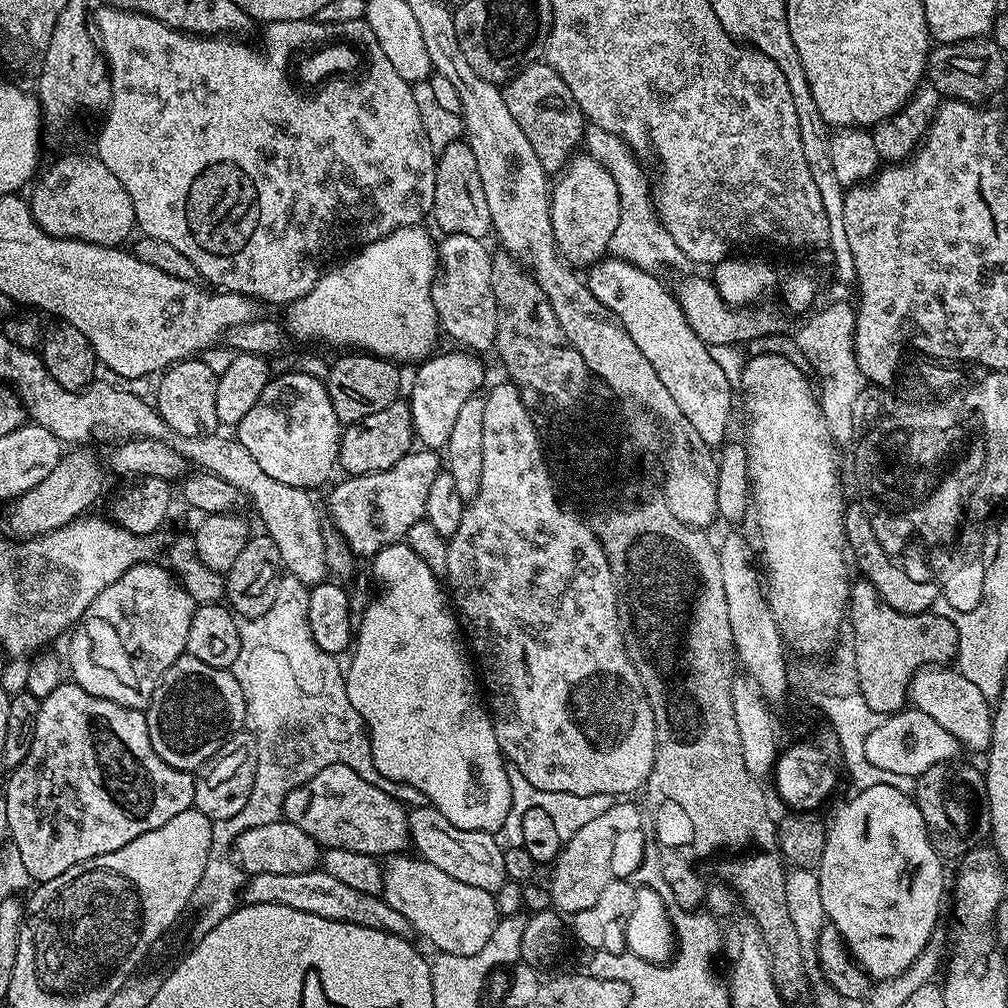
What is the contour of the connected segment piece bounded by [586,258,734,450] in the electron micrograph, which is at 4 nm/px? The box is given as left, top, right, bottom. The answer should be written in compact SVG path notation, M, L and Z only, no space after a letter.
M605 258L587 269L586 283L588 288L602 302L602 306L608 308L609 313L623 328L628 331L630 338L634 338L634 344L638 350L646 357L646 362L654 366L654 372L658 378L662 378L662 386L674 397L674 402L678 402L678 410L686 414L690 426L702 434L702 442L706 442L708 447L716 450L725 443L724 435L728 432L728 423L732 420L732 390L734 384L727 380L722 369L710 358L708 345L694 334L686 314L680 308L680 301L675 295L668 293L668 288L659 280L659 275L642 270L625 260L615 258Z

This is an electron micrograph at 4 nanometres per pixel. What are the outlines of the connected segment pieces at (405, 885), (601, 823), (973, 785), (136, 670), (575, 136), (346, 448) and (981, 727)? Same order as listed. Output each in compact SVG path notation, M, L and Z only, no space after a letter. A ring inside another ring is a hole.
M412 854L389 856L382 867L384 901L406 917L413 933L417 937L425 936L436 947L437 953L470 956L477 954L489 941L501 919L493 893L458 882L458 878L450 878L450 874L438 870L438 866L430 866L430 862Z
M614 802L606 814L598 814L594 822L586 822L578 834L563 841L560 855L551 865L553 909L564 914L575 914L594 906L598 894L615 880L628 880L638 871L644 856L644 841L624 840L641 831L642 813L628 802Z
M960 763L935 764L914 780L916 805L932 837L934 850L942 858L966 855L971 848L983 845L992 831L983 771Z
M141 562L135 564L130 570L126 570L126 574L122 574L122 578L118 578L118 582L114 582L110 586L106 586L106 590L102 590L102 594L98 594L98 598L94 598L94 602L90 602L90 606L84 611L84 616L71 629L70 637L72 641L68 644L68 660L66 656L66 664L72 667L71 679L82 690L86 690L90 694L94 694L98 698L106 698L110 702L118 702L127 708L147 709L152 703L152 695L156 693L156 687L160 684L160 680L166 674L166 670L173 664L179 656L185 655L186 638L190 634L190 626L192 625L192 616L197 610L197 604L190 598L190 594L186 594L186 590L180 585L179 580L172 575L171 571L163 563L152 564L153 562Z
M537 62L523 68L515 78L503 85L502 91L514 122L518 122L530 146L534 146L534 154L538 154L538 162L542 162L544 171L549 174L563 172L569 161L577 155L586 127L584 112L578 102L574 102L570 86L558 78L548 63Z
M398 398L390 402L390 406L378 410L378 414L370 414L370 418L362 418L356 424L347 425L343 429L340 437L339 467L345 468L348 476L365 476L390 470L394 462L398 462L407 452L413 451L416 439L409 401Z
M955 667L920 669L908 688L908 700L915 711L934 718L942 730L954 734L957 745L964 747L965 744L972 752L987 753L992 744L993 705L982 694L982 690L978 690L978 686L974 686L974 682L970 682L970 678L963 676Z

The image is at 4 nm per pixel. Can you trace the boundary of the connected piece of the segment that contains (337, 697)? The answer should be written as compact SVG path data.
M284 574L281 575L278 582L278 598L274 598L274 606L270 606L270 610L266 610L266 614L262 614L253 620L241 619L240 626L240 649L238 650L238 658L232 663L230 671L236 675L238 682L242 686L242 694L246 698L246 714L248 715L246 721L247 731L252 733L253 738L258 742L258 770L254 778L254 790L250 790L250 798L246 802L246 806L242 806L242 810L238 810L238 814L234 814L234 818L226 818L225 820L218 820L212 826L212 841L210 842L210 854L206 858L206 870L202 870L202 878L198 878L198 886L192 895L192 904L208 904L208 909L201 914L196 920L197 937L210 934L210 930L214 930L214 926L218 926L218 922L222 922L222 918L226 918L232 912L233 908L237 907L238 897L241 895L242 889L246 883L246 873L240 866L239 860L234 855L236 847L236 840L242 834L246 834L246 830L254 830L254 826L266 826L270 822L281 819L282 809L286 798L290 794L290 790L294 790L298 786L302 786L302 782L306 782L310 777L316 776L318 770L326 770L326 766L331 764L345 764L350 766L362 778L366 778L366 782L376 784L378 790L389 792L401 804L407 806L409 809L426 808L429 807L426 794L422 794L422 790L418 790L418 786L410 784L399 784L390 778L386 778L378 772L378 766L374 764L374 754L372 753L372 739L368 736L368 729L365 725L364 719L358 714L358 710L354 710L354 706L350 706L350 698L346 694L346 672L339 664L341 661L337 657L332 656L326 650L322 650L322 646L318 646L318 642L314 642L314 634L310 634L310 622L308 621L308 593L310 591L309 585L304 584L298 578Z

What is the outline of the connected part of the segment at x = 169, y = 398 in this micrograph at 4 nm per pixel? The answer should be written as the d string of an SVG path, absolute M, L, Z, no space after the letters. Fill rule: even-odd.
M204 358L179 360L159 377L154 407L160 417L171 426L173 433L188 438L215 436L221 427L218 418L217 369L212 369Z

